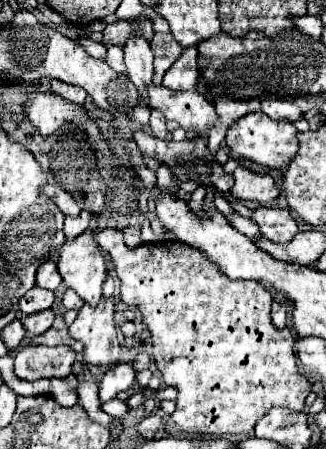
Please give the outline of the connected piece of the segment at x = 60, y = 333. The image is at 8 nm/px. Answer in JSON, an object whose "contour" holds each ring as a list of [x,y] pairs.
{"contour":[[[56,315],[54,319],[54,325],[44,333],[44,335],[38,335],[34,337],[38,345],[50,345],[50,347],[56,347],[56,345],[72,345],[72,349],[76,353],[82,351],[82,343],[72,339],[70,333],[68,333],[68,325],[64,323],[64,317],[62,315]]]}

